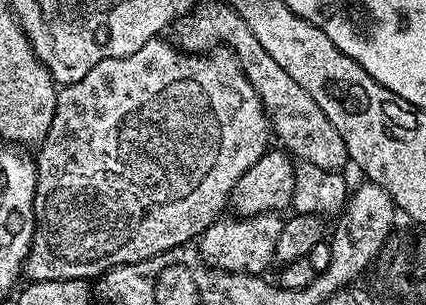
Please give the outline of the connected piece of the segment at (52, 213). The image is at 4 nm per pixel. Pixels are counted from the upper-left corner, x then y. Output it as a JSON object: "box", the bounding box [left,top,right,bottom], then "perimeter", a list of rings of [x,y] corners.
{"box":[25,37,273,282],"perimeter":[[[162,37],[154,38],[145,44],[145,48],[137,48],[137,52],[129,56],[101,60],[101,64],[97,64],[97,68],[89,68],[81,80],[58,91],[53,124],[37,153],[39,179],[35,185],[35,238],[25,263],[25,274],[31,282],[56,282],[70,278],[95,280],[115,266],[137,264],[141,260],[164,254],[174,246],[188,245],[202,236],[216,218],[224,213],[237,180],[241,180],[244,172],[267,153],[267,141],[273,138],[271,124],[267,121],[267,113],[263,111],[263,101],[257,96],[253,84],[249,84],[243,63],[236,58],[235,53],[226,48],[216,48],[210,52],[188,52],[170,41],[163,41]]]}

